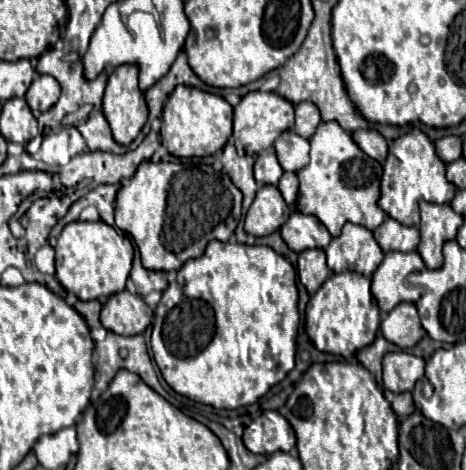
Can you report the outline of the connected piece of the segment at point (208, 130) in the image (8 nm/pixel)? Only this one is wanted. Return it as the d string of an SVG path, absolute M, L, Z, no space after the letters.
M178 85L164 105L162 115L162 145L174 157L206 157L214 155L226 145L232 135L232 105L212 93L200 91L196 87Z

